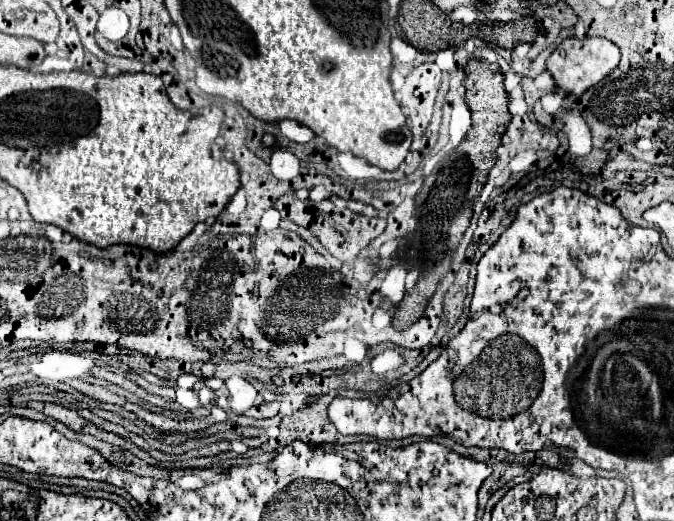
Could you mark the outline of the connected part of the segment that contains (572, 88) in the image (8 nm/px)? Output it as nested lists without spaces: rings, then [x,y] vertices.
[[[568,38],[562,40],[556,46],[556,50],[548,56],[546,70],[552,74],[558,88],[562,88],[568,94],[582,96],[590,86],[604,80],[618,66],[618,62],[620,62],[620,48],[606,38],[584,38],[584,40]]]

